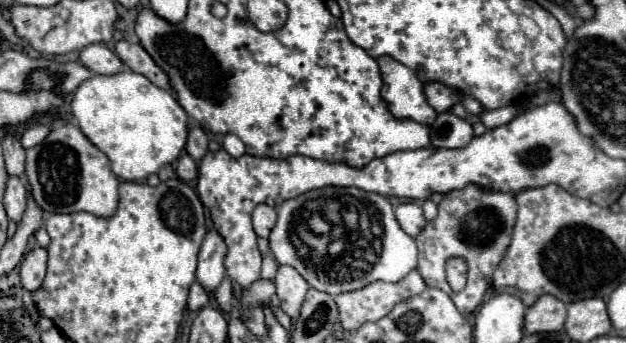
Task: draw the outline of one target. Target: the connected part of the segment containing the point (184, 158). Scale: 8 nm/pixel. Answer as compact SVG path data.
M185 153L179 157L179 163L177 163L177 175L181 181L193 181L197 177L197 163Z

